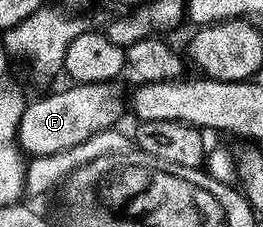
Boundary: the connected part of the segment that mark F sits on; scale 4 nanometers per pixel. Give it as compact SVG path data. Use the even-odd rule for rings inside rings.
M118 83L77 84L51 92L40 100L33 99L26 105L18 128L18 145L28 157L57 154L57 150L69 150L93 134L115 128L125 112L125 96L119 93Z

